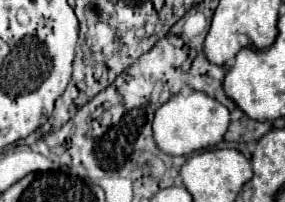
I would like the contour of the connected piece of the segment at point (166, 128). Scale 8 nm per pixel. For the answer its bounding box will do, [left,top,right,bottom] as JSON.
[152,91,230,155]

